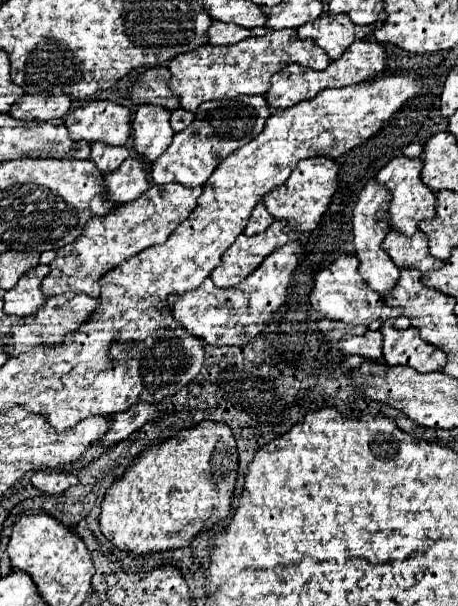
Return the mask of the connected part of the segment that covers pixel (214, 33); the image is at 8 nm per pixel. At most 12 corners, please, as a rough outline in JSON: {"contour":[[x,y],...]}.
{"contour":[[215,21],[211,45],[235,45],[255,33],[235,23]]}

